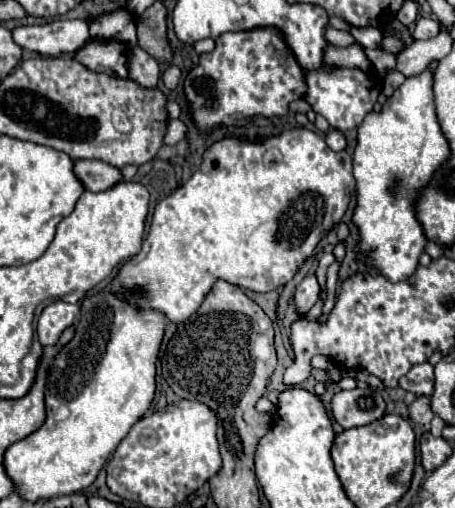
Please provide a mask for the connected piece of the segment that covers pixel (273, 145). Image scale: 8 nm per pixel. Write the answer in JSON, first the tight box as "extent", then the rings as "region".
{"extent":[112,128,356,322],"region":[[[296,128],[296,130],[286,130],[280,136],[272,136],[268,140],[264,140],[262,144],[250,144],[250,142],[240,142],[234,138],[226,138],[222,142],[216,142],[210,150],[206,150],[204,154],[204,162],[200,166],[200,170],[184,184],[180,186],[174,194],[166,196],[162,202],[158,202],[154,216],[152,216],[152,224],[150,224],[150,232],[142,244],[142,250],[130,258],[122,270],[118,272],[118,276],[112,280],[112,292],[120,294],[120,292],[132,292],[134,288],[144,290],[142,298],[132,296],[130,300],[146,306],[146,308],[154,308],[160,310],[168,316],[170,322],[184,322],[186,318],[190,318],[202,304],[204,296],[210,292],[212,284],[216,280],[226,280],[234,286],[240,286],[244,290],[252,290],[252,292],[270,292],[276,290],[284,284],[288,284],[294,274],[300,270],[300,266],[314,254],[318,242],[340,222],[340,218],[344,216],[344,212],[348,210],[348,204],[354,196],[354,188],[356,188],[356,180],[352,174],[352,158],[346,152],[334,152],[328,148],[328,144],[324,142],[322,136],[318,136],[316,132],[308,130],[308,128]]]}

